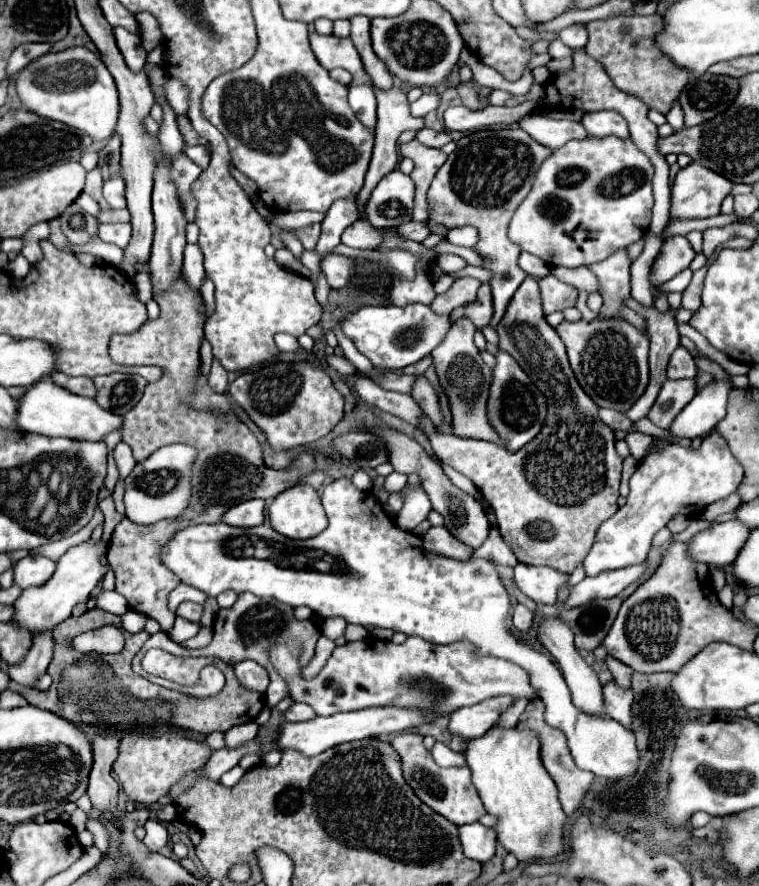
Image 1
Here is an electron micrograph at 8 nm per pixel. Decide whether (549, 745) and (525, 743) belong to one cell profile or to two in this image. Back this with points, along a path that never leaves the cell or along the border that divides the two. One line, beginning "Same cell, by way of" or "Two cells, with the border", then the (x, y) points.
Two cells, with the border (516, 728), (520, 731), (530, 730), (533, 731), (533, 734), (537, 735), (537, 738), (540, 740), (541, 766), (544, 766), (544, 769), (548, 773)

